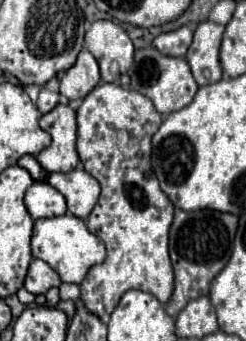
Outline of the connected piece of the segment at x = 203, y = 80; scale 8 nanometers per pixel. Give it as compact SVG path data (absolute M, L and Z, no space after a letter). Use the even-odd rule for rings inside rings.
M201 21L193 33L193 43L185 55L191 73L199 85L217 83L223 79L219 65L219 47L225 27L211 21Z

